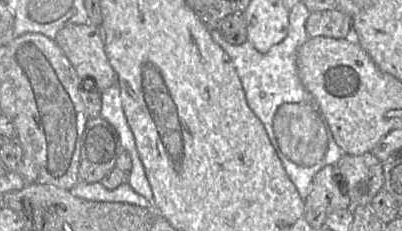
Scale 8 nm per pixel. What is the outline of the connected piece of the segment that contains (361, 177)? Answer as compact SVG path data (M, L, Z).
M372 152L358 156L343 155L335 166L337 180L344 187L346 194L351 200L352 206L369 205L376 194L383 188L383 164Z

